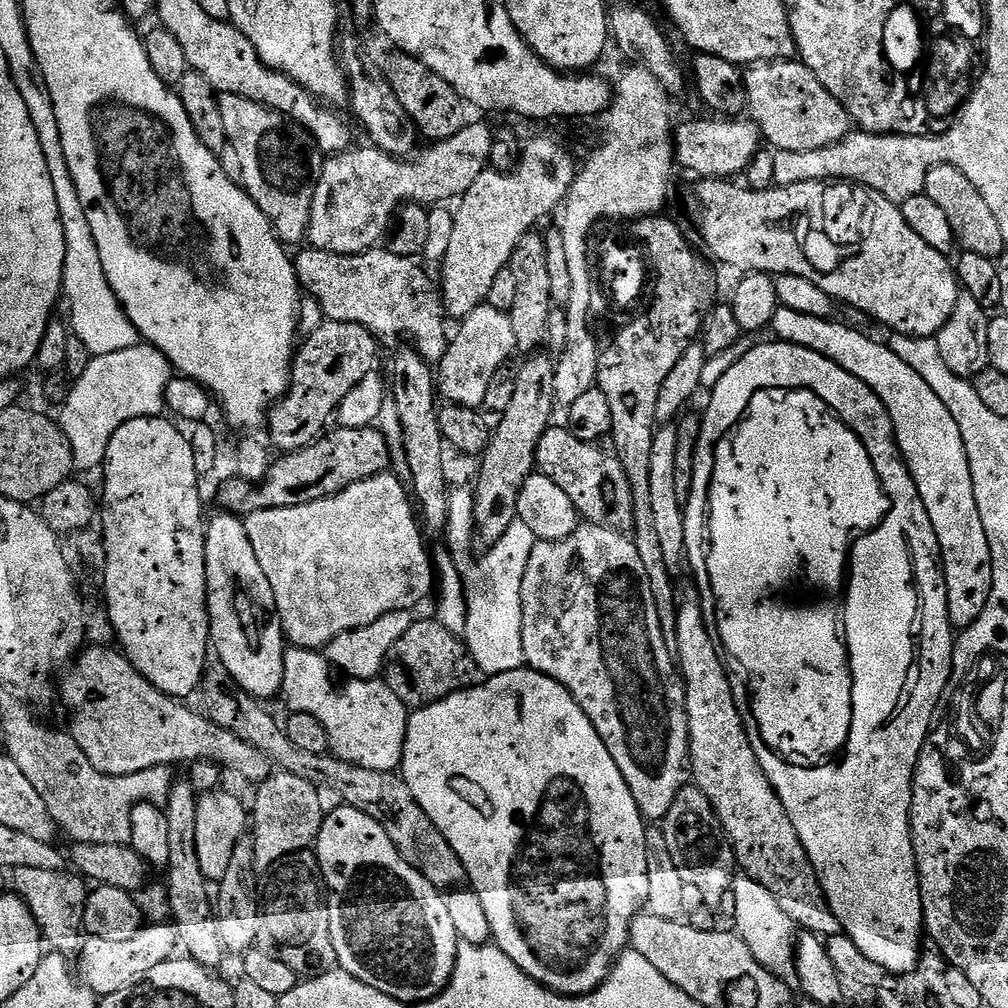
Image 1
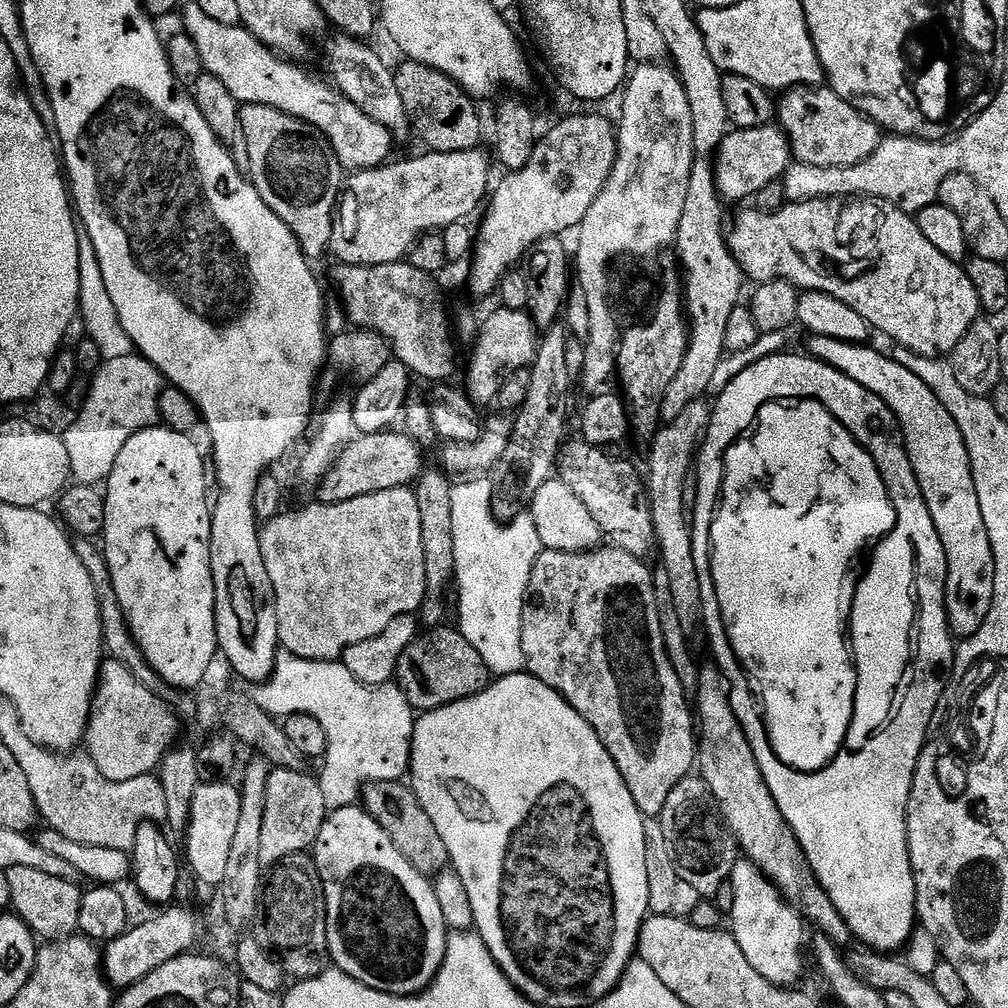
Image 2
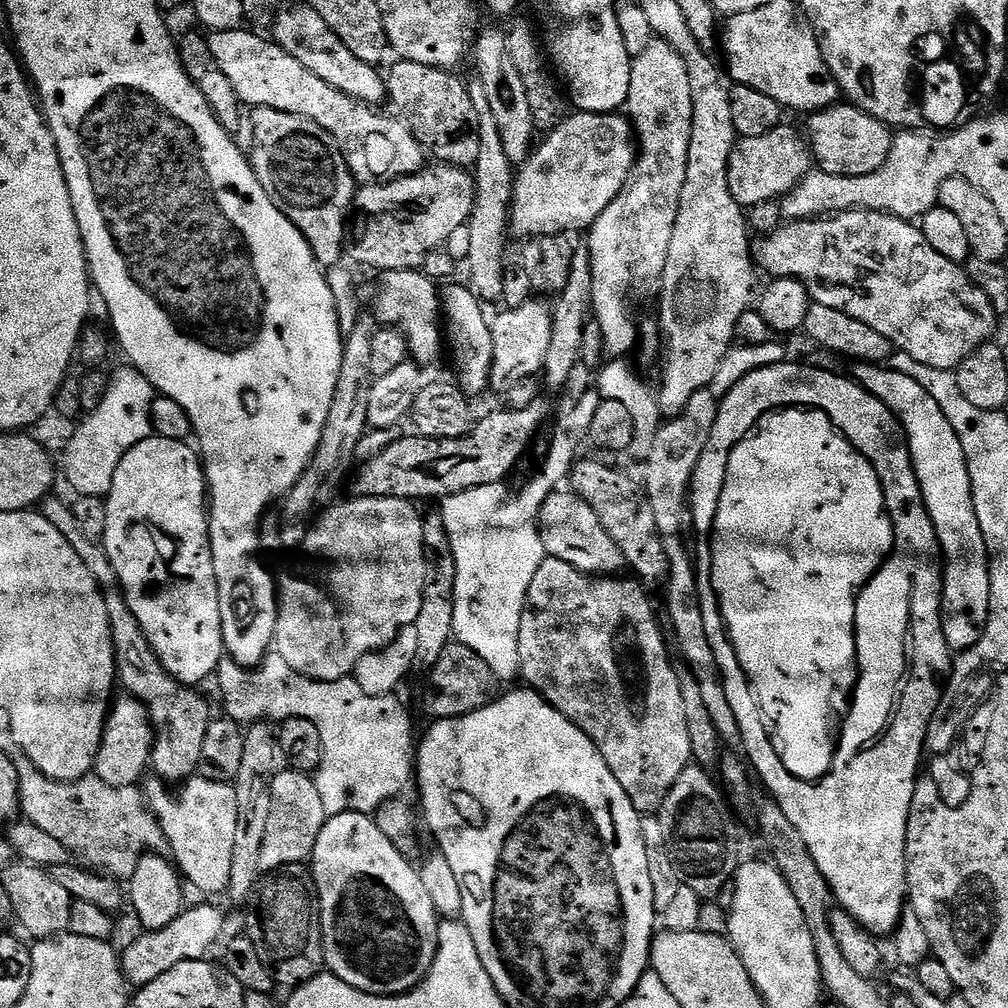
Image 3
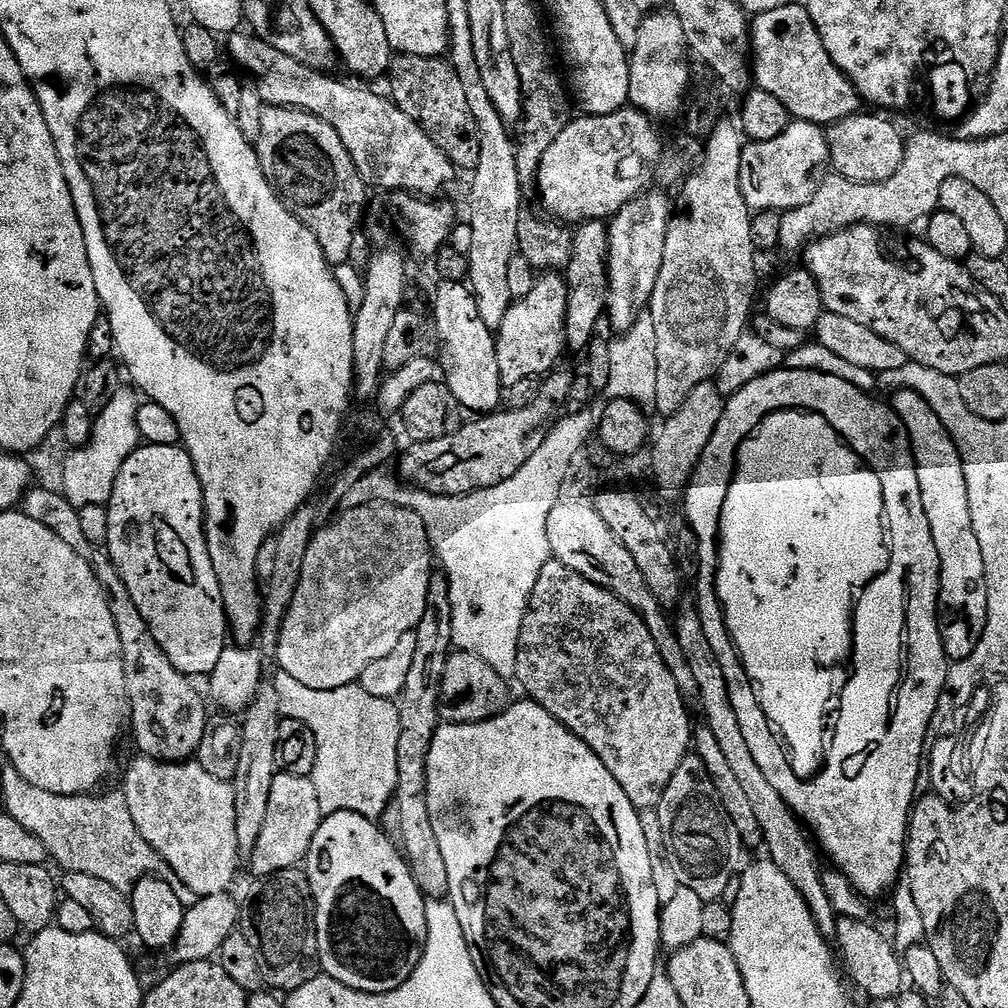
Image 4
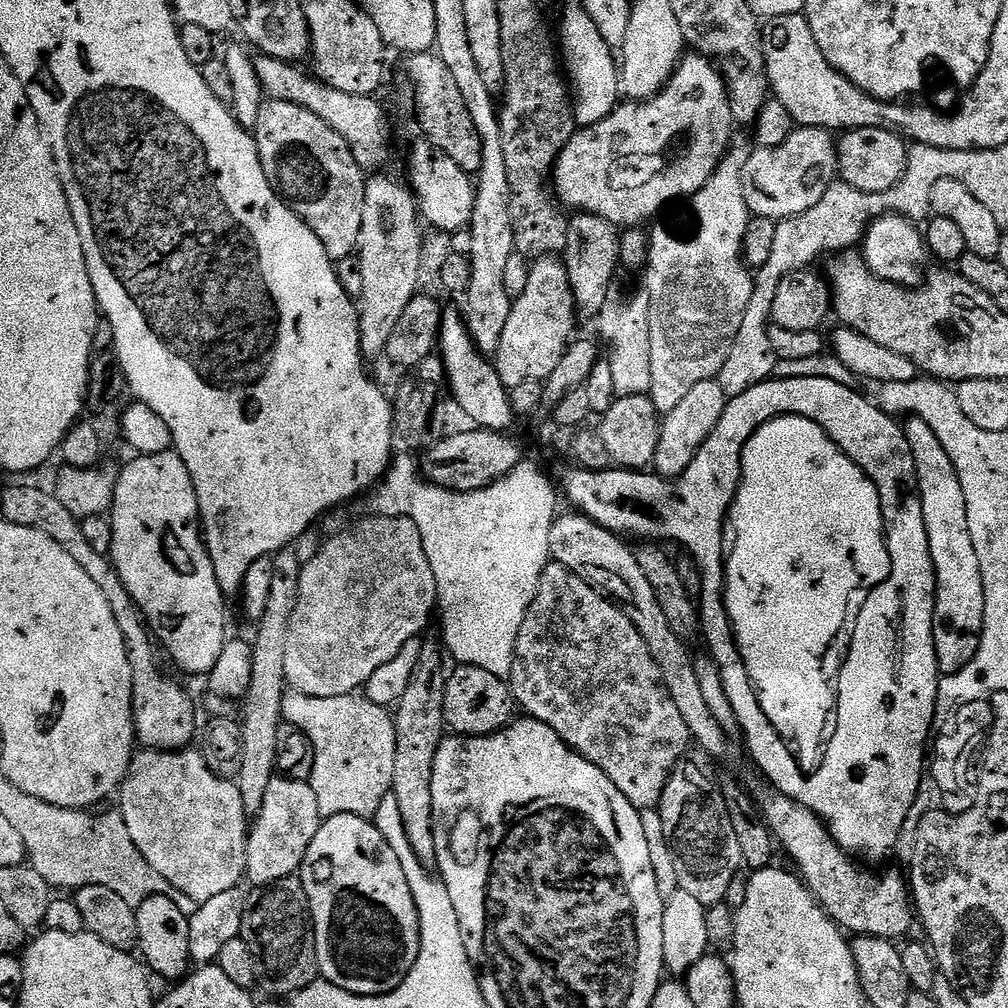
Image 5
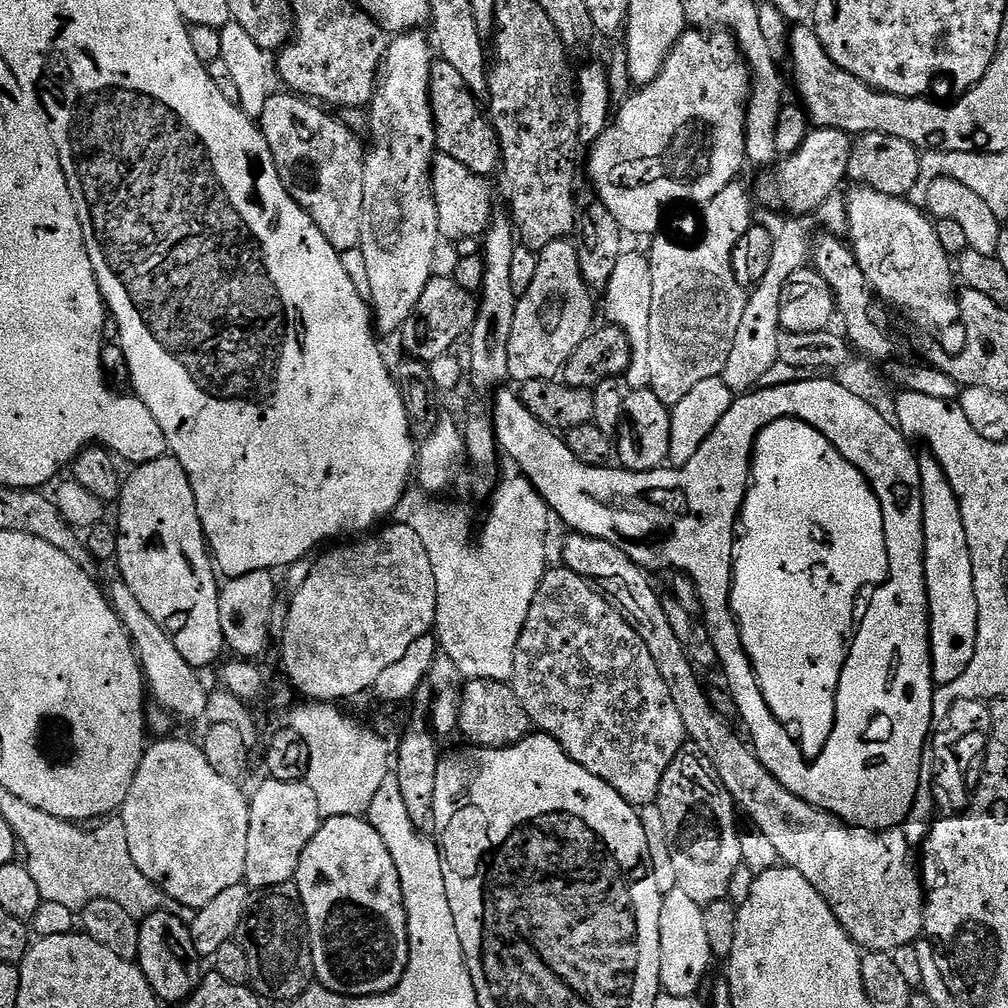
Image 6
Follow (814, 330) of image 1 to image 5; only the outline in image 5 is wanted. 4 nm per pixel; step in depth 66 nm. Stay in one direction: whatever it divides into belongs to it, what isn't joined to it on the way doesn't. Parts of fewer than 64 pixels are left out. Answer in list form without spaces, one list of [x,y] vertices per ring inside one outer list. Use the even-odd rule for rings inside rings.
[[[908,416],[903,430],[914,454],[922,518],[926,522],[926,538],[930,542],[930,558],[936,575],[934,650],[938,654],[941,673],[953,676],[958,670],[970,666],[982,642],[986,614],[982,570],[978,567],[978,554],[970,539],[970,522],[966,522],[966,494],[962,494],[962,482],[958,482],[958,470],[954,470],[950,454],[946,454],[938,434],[934,434],[920,416]]]

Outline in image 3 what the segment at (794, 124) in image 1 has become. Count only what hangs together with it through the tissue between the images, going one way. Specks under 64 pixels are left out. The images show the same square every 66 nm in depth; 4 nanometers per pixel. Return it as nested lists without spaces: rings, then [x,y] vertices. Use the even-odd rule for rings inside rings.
[[[837,102],[807,117],[806,139],[819,171],[843,176],[865,176],[876,172],[890,154],[893,129],[878,118],[866,114],[854,104]]]

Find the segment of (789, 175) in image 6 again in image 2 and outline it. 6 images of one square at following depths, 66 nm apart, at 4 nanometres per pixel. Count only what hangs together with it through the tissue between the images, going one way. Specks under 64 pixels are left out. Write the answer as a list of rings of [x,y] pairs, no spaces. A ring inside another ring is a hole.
[[[779,127],[737,128],[729,131],[714,153],[716,184],[720,187],[720,195],[725,201],[747,201],[770,182],[783,181],[793,163],[792,145]]]

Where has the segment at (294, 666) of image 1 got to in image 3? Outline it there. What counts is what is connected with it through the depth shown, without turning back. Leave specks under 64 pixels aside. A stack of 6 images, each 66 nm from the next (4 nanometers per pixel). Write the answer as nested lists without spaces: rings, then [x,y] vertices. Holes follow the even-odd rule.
[[[274,650],[269,651],[268,655],[259,666],[254,668],[243,668],[236,660],[225,658],[220,661],[214,673],[214,681],[220,687],[220,696],[224,699],[224,712],[223,715],[229,720],[237,722],[241,726],[251,725],[253,722],[268,721],[279,722],[286,718],[306,718],[310,722],[314,722],[314,726],[318,726],[318,735],[322,738],[322,762],[319,768],[314,773],[316,781],[316,789],[318,790],[318,798],[322,798],[322,806],[319,811],[325,817],[337,816],[338,814],[346,814],[347,812],[362,812],[365,814],[374,814],[380,808],[380,803],[383,800],[390,800],[399,797],[403,792],[402,790],[407,786],[409,780],[414,776],[414,740],[412,744],[412,724],[410,716],[405,706],[396,698],[397,695],[391,694],[389,696],[375,697],[366,694],[362,690],[358,682],[353,678],[345,678],[343,680],[312,680],[308,676],[295,672],[294,669],[282,659]]]

